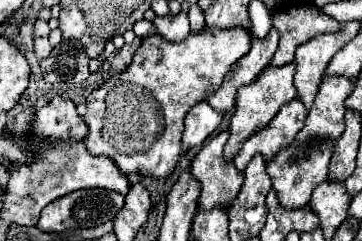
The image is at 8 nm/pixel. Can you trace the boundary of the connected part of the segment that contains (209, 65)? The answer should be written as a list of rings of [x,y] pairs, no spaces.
[[[244,28],[214,30],[214,32],[202,30],[202,32],[198,32],[198,34],[188,34],[188,38],[186,38],[184,42],[180,42],[180,44],[178,44],[178,42],[168,42],[168,40],[162,38],[160,34],[148,36],[148,38],[144,40],[144,44],[138,48],[138,52],[134,54],[130,66],[128,66],[124,72],[110,76],[100,88],[96,88],[96,90],[88,96],[88,102],[86,102],[88,112],[84,114],[84,120],[88,122],[88,128],[90,128],[90,132],[88,132],[86,140],[84,140],[88,152],[90,152],[92,156],[108,156],[108,158],[112,158],[114,164],[118,166],[118,170],[122,170],[122,174],[126,174],[126,176],[128,176],[128,174],[142,174],[142,176],[152,176],[152,178],[168,178],[168,176],[174,172],[174,168],[176,168],[176,164],[178,164],[178,160],[180,160],[180,156],[182,156],[182,152],[184,152],[184,150],[182,150],[182,132],[184,132],[184,116],[186,116],[186,112],[188,112],[194,104],[198,104],[200,100],[206,100],[214,90],[218,90],[218,86],[222,84],[222,80],[224,80],[226,72],[230,70],[230,66],[232,66],[236,60],[240,60],[248,50],[250,50],[250,32],[244,30]]]

